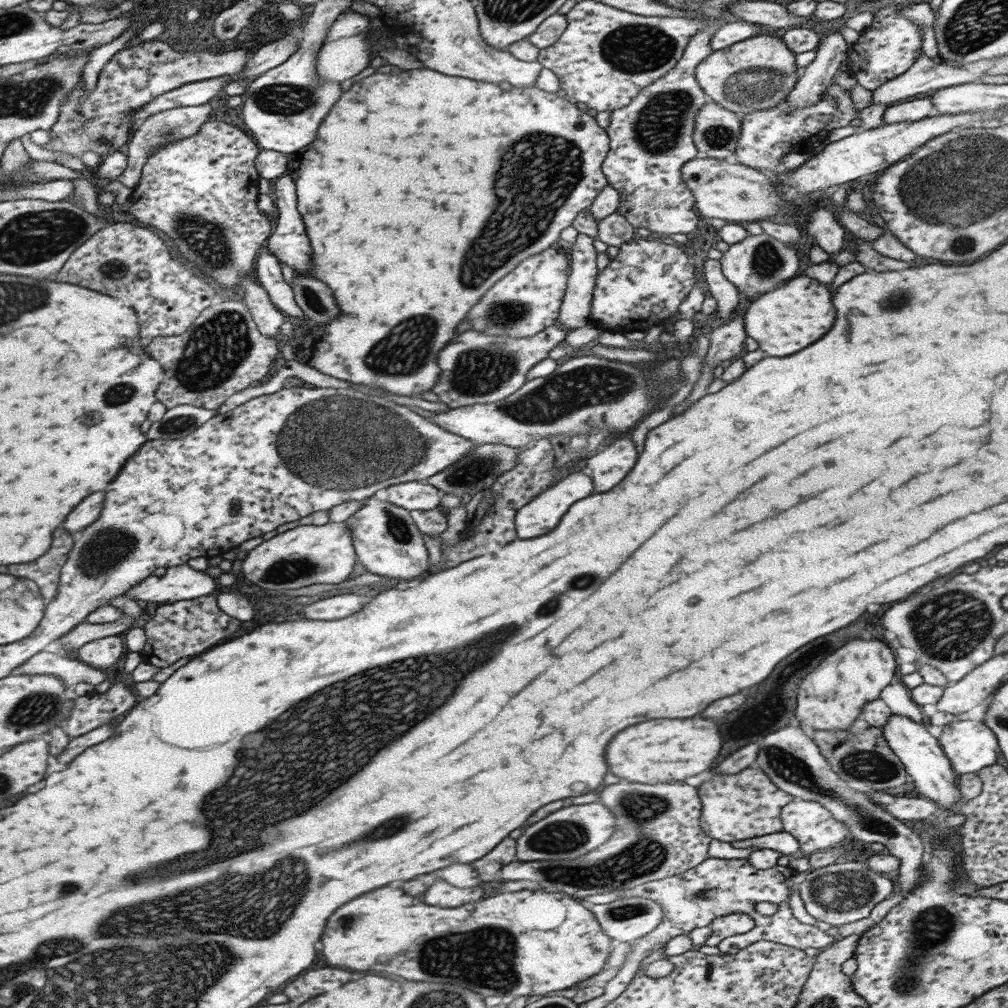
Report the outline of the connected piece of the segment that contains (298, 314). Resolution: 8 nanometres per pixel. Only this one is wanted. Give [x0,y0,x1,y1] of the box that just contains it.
[253,250,311,326]

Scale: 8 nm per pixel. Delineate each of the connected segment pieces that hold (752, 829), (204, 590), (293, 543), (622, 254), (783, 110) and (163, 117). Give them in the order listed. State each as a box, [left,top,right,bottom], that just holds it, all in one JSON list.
[[698,765,793,843],[124,564,216,605],[240,523,357,590],[589,237,695,332],[731,81,885,174],[115,103,210,189]]

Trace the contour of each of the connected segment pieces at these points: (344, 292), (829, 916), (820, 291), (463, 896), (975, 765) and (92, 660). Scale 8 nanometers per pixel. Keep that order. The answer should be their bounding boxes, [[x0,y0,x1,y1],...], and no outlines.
[[287,69,608,397],[798,859,891,927],[743,275,835,356],[423,880,481,908],[937,720,997,776],[78,635,125,670]]

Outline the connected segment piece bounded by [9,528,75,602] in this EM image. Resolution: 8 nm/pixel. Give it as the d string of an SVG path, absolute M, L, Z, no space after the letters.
M59 528L59 534L55 534L55 546L51 546L51 554L39 558L37 566L35 562L23 564L21 568L9 566L9 574L35 580L47 602L53 601L59 594L62 568L74 546L73 534L69 534L65 528Z

